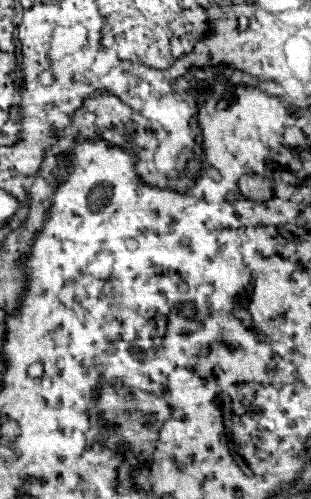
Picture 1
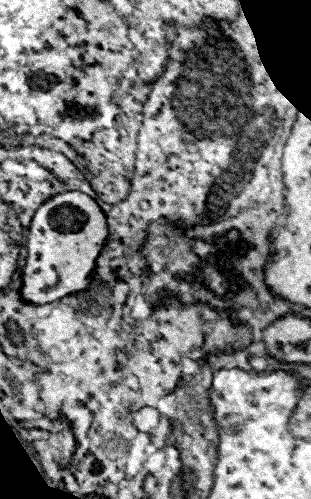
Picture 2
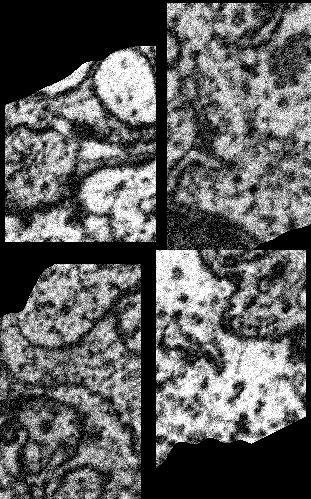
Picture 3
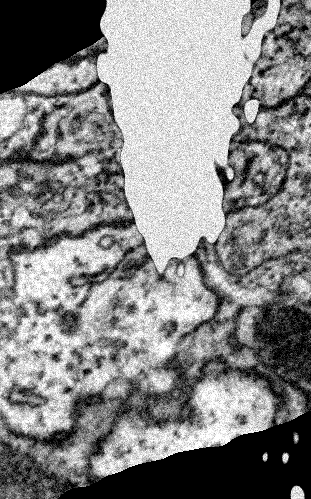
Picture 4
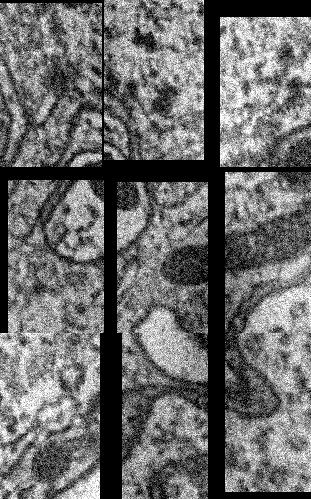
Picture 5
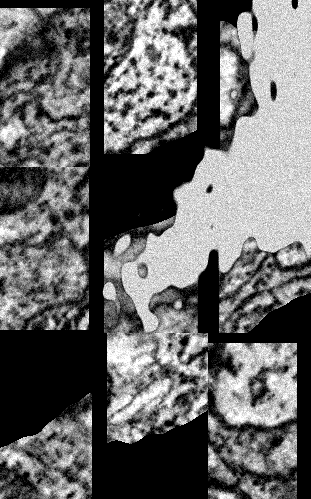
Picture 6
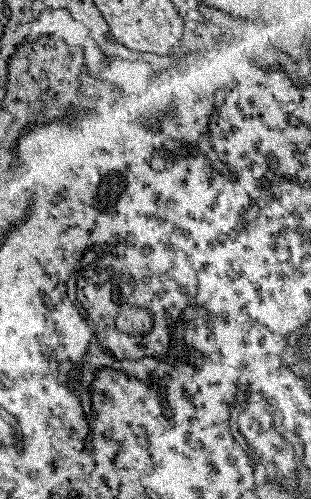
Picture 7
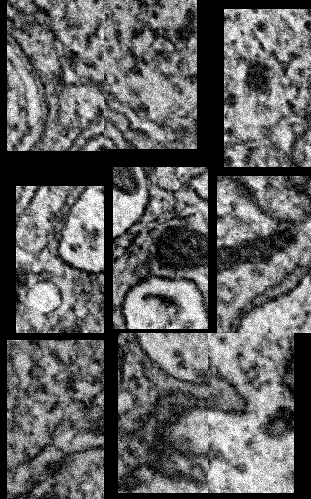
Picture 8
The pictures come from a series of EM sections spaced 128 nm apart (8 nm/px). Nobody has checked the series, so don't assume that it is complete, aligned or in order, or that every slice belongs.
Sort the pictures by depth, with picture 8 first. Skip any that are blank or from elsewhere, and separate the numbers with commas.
8, 5, 2, 6, 4, 3, 1, 7

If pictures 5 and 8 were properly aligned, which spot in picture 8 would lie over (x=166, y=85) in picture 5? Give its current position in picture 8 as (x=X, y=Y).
(x=158, y=74)

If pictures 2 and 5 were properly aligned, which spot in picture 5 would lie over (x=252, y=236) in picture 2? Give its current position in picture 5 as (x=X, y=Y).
(x=261, y=296)

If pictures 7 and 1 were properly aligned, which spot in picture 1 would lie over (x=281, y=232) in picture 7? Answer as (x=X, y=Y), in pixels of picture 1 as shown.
(x=273, y=236)

